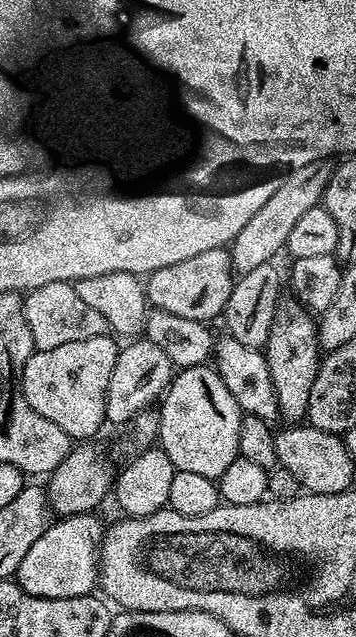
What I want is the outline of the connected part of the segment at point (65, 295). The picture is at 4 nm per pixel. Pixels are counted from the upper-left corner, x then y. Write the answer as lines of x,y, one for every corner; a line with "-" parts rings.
69,281
44,283
44,287
29,290
22,310
24,319
28,319
28,331
32,331
35,350
52,351
56,347
64,347
64,343
80,343
80,339
96,339
108,333
104,315
100,315
100,311
95,311
89,303
84,303

